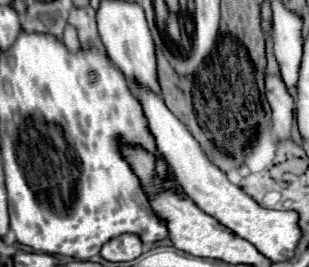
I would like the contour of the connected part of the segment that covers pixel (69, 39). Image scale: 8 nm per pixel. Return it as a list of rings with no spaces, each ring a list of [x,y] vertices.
[[[66,26],[64,34],[62,34],[62,42],[64,46],[70,50],[70,52],[76,52],[80,48],[80,42],[78,42],[78,36],[76,36],[76,30],[72,26]]]

